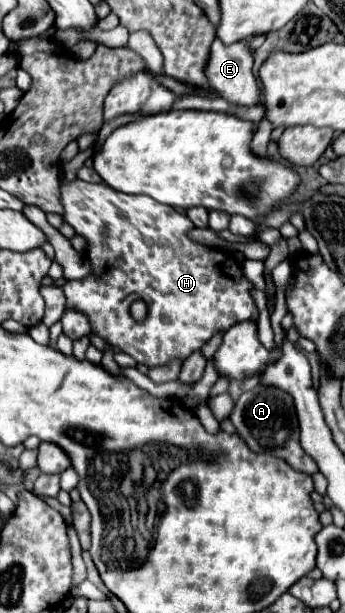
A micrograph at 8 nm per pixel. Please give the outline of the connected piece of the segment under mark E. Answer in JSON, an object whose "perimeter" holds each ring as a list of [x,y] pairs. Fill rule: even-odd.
{"perimeter":[[[215,37],[215,41],[211,43],[211,53],[205,65],[205,77],[209,81],[209,85],[219,91],[219,95],[231,103],[239,103],[239,105],[257,105],[261,103],[261,91],[257,87],[257,81],[253,77],[253,55],[247,47],[247,41],[243,43],[219,43],[219,39]]]}

